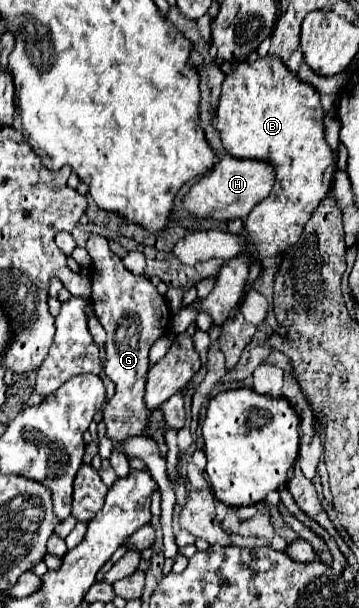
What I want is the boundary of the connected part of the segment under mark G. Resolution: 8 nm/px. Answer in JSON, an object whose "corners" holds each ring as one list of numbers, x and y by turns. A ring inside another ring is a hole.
{"corners":[[91,234,85,248,93,260,91,266,99,268,95,278,103,282,103,292,101,292,101,286,95,286,91,304,95,308,95,314,99,318,101,326,107,332,103,372,115,382,115,396,109,398,109,402,103,410,103,418,107,424,107,436,113,440,127,440,127,438,135,438,135,436,151,438,157,442,159,454,165,458,169,452,169,448,165,444,165,430,169,430,169,428,181,430,185,424,184,396,179,392,167,400,163,406,159,406,159,410,163,412,165,428,151,430,151,432,149,432,151,410,147,410,143,396,145,396,145,382,147,382,147,372,149,372,149,348,153,346,153,342,157,338,161,338,163,328,169,324,169,316,171,316,169,306,147,276,135,276,123,266,121,258,111,252,107,238],[127,316,133,316,137,326,127,330,125,338,121,340,123,332,117,334,117,326,119,326,121,318,127,318]]}

